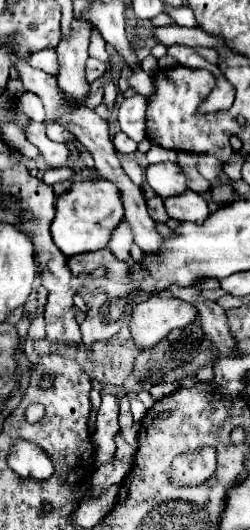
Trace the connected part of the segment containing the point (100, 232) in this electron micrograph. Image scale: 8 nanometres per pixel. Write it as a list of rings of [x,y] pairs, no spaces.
[[[106,179],[76,181],[70,191],[60,193],[56,199],[56,217],[52,221],[52,239],[58,249],[66,255],[78,255],[88,251],[98,251],[108,247],[112,231],[124,219],[124,207],[118,189]]]

